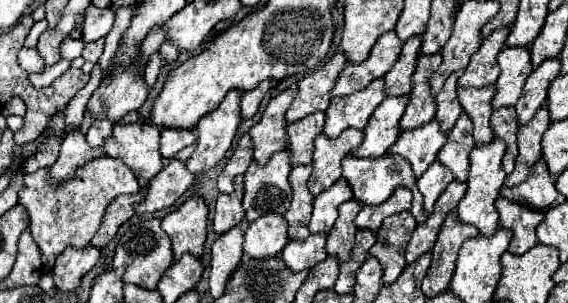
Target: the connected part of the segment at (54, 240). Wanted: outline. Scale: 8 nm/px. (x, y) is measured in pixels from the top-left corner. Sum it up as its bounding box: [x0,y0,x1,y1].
[19,156,140,270]

